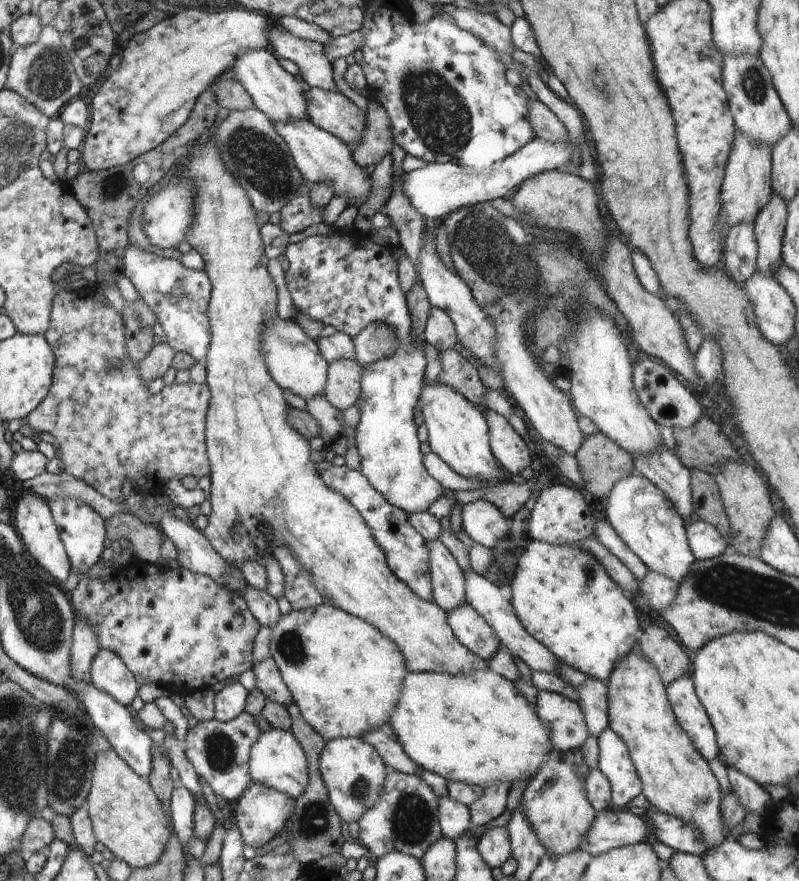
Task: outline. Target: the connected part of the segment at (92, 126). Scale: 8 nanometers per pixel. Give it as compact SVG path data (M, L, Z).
M190 8L182 10L174 16L170 16L170 18L166 18L158 22L158 24L152 26L152 28L145 32L134 35L130 39L128 46L126 46L123 52L123 58L116 70L114 70L114 72L108 71L104 82L93 87L94 96L92 96L92 100L90 100L89 104L89 127L85 131L85 139L82 144L82 148L80 149L81 162L86 165L86 171L96 173L110 167L128 164L131 163L132 160L138 158L138 156L144 155L146 152L159 147L160 144L162 144L168 137L174 135L176 130L178 130L178 128L180 128L180 126L188 120L188 116L190 116L190 112L192 112L192 108L196 104L196 99L200 96L200 94L202 94L205 90L208 90L210 86L213 86L213 83L218 78L221 78L224 72L230 70L230 68L233 69L236 62L242 58L242 54L244 54L244 52L248 52L248 50L258 50L258 48L270 49L268 45L268 34L270 34L272 23L276 23L276 19L270 19L263 13L249 9L238 10L234 8L231 10L224 10L220 13L214 13L205 12L204 10L197 8Z

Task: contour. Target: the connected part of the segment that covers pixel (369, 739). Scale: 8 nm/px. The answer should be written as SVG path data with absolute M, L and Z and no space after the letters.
M390 723L366 732L361 739L374 747L374 750L380 754L384 764L389 769L409 775L420 774L421 770L408 754L404 752L404 748L398 742L398 738L396 738Z

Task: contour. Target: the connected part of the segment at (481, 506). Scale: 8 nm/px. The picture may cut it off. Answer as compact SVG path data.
M478 499L462 508L462 536L470 543L494 548L502 542L511 527L511 519L491 502Z

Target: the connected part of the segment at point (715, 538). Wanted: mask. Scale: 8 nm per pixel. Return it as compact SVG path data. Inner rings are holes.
M701 521L688 524L687 539L696 561L716 558L729 551L726 540L719 536L718 530L712 524Z

